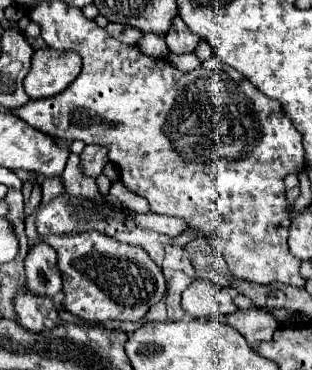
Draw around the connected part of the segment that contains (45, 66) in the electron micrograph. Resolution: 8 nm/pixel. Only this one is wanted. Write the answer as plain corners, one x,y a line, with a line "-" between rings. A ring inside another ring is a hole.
42,48
32,54
30,72
24,78
24,90
30,98
56,96
80,74
82,58
76,52

